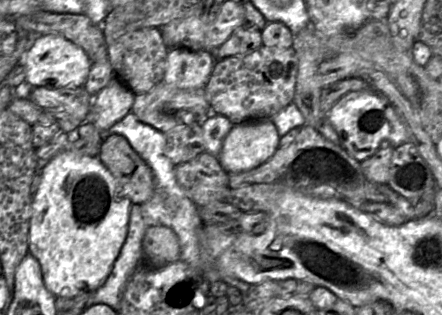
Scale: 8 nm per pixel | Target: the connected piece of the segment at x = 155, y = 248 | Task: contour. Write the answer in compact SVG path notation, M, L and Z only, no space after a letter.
M161 225L148 227L142 248L146 257L164 260L166 263L178 260L181 254L177 234L171 228Z

